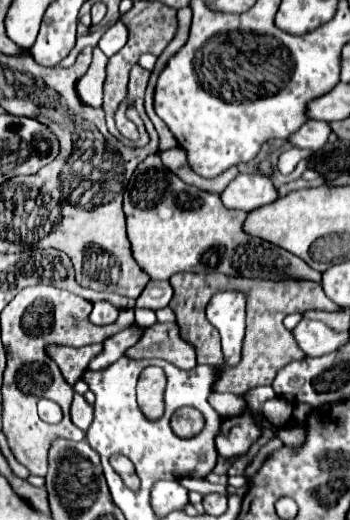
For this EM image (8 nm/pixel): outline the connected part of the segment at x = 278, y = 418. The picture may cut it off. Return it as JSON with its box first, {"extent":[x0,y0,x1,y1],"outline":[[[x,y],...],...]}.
{"extent":[264,397,294,427],"outline":[[[274,397],[264,403],[264,417],[276,427],[284,427],[286,421],[292,417],[292,409],[294,405],[290,405],[286,399]]]}

